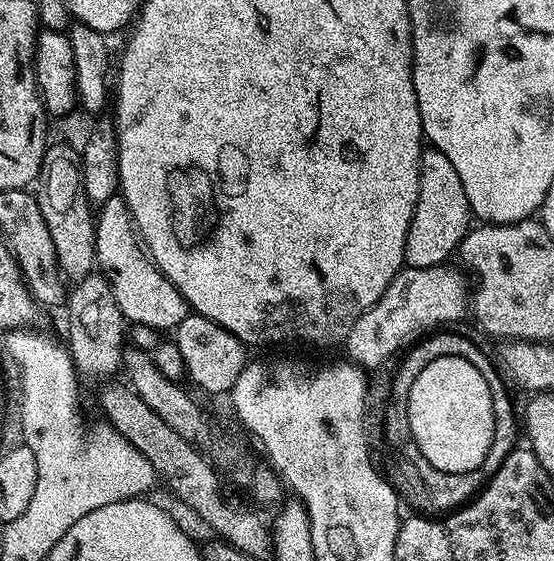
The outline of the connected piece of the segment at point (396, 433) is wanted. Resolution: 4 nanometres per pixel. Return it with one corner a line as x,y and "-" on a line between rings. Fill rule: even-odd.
433,332
422,337
420,339
422,342
414,341
400,355
401,363
396,363
393,371
393,387
385,409
384,445
389,446
390,452
393,453
394,479
392,478
392,481
399,491
400,497
404,501
406,498
417,509
414,511
424,512
429,516
441,516
464,506
477,494
473,486
481,490
485,485
481,481
481,474
477,474
474,470
462,474
442,474
439,468
435,468
429,463
427,456
423,456
423,452
419,452
419,444
415,444
415,436
411,432
409,393
411,384
415,384
415,376
419,376
419,372
423,372
423,368
427,368
427,364
431,364
431,360
443,356
459,356
459,360
467,360
469,364
473,364
473,349
478,345
474,339
464,338
461,334
441,333
445,332
-
417,358
425,358
425,362
417,362

